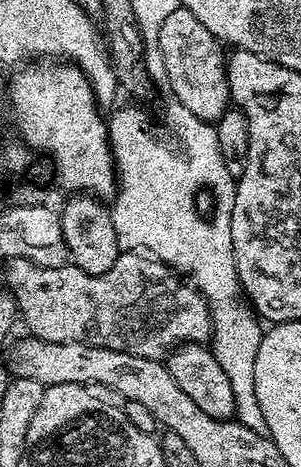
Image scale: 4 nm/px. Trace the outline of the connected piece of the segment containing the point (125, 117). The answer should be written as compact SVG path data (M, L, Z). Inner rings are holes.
M169 104L168 128L176 139L177 148L171 148L164 140L156 140L147 114L140 109L143 107L117 107L117 112L112 117L107 117L108 141L112 147L112 159L116 161L118 177L118 187L111 201L113 204L110 204L114 234L118 234L118 246L121 250L143 250L147 255L168 265L173 272L183 274L192 287L204 295L204 301L212 315L210 347L218 366L222 366L222 371L226 373L230 391L234 393L235 419L254 430L254 434L268 436L266 418L262 414L262 406L258 406L258 394L254 394L254 362L258 359L262 324L255 311L242 299L240 279L234 262L234 242L230 238L230 218L234 210L237 177L226 170L226 158L222 158L222 150L218 146L215 123L190 114L190 110L186 110L181 104ZM200 188L209 188L212 191L212 198L216 202L212 220L203 220L196 209L196 195Z

